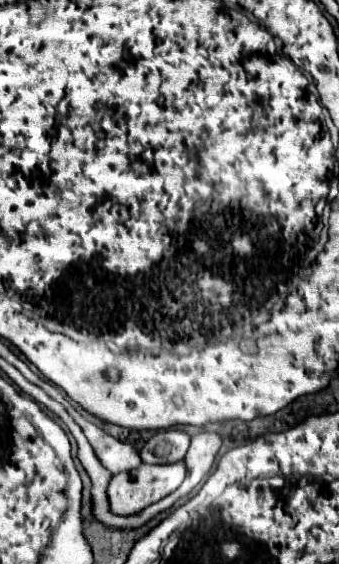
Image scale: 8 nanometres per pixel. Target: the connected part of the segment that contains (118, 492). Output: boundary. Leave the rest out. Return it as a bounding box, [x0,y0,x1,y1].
[108,460,186,514]

